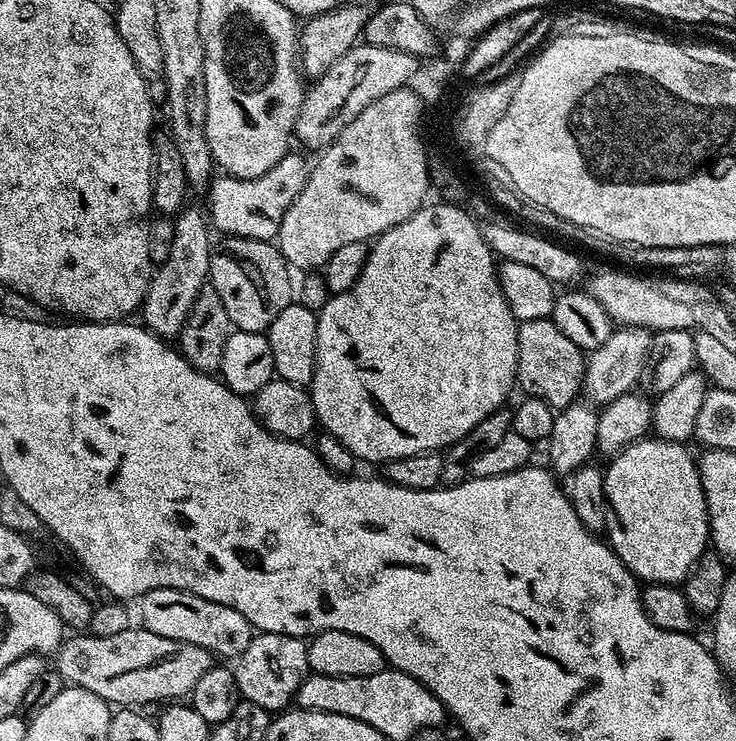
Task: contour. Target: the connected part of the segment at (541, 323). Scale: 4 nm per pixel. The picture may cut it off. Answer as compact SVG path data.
M552 319L521 320L516 333L518 334L518 358L516 359L516 384L524 396L533 396L546 402L554 410L569 408L577 403L584 387L585 353Z

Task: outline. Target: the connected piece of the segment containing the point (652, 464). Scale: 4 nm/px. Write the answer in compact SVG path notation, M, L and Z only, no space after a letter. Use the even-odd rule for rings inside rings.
M645 438L616 453L611 457L609 464L612 465L604 468L606 502L610 513L606 540L637 581L679 585L687 581L692 567L709 547L708 507L700 470L694 456L686 449L684 444L676 444L672 440Z

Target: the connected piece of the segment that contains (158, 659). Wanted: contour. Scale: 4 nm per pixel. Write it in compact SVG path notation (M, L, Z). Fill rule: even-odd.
M129 626L122 634L109 636L69 635L54 659L54 668L71 687L90 690L109 706L144 706L140 704L187 697L194 682L214 666L212 653L202 646L162 638L162 634L154 634L143 626Z

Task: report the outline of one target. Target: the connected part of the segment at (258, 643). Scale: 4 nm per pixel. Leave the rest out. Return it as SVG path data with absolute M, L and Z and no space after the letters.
M256 632L250 642L250 646L246 646L244 653L235 661L234 671L236 685L243 699L254 702L254 706L262 706L269 714L279 714L295 701L302 682L310 675L308 644L299 636L274 634L273 632Z

